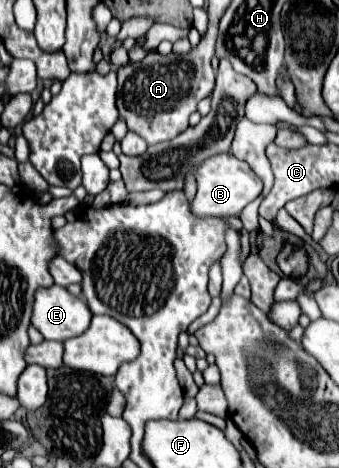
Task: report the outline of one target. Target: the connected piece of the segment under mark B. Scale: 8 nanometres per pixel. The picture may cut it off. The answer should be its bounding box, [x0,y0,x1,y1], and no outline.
[191,152,263,218]

